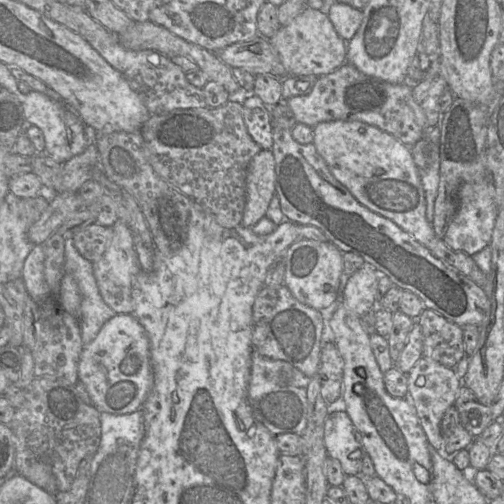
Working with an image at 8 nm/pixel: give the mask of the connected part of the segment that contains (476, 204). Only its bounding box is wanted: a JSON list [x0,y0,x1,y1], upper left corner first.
[442,180,499,256]

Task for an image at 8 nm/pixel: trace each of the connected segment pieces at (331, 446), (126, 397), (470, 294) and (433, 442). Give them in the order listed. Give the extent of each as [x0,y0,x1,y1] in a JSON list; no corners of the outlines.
[[324,411,366,476],[78,314,154,414],[271,126,490,327],[407,357,462,452]]

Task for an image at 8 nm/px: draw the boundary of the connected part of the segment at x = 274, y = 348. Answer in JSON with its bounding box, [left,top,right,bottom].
[252,285,324,378]

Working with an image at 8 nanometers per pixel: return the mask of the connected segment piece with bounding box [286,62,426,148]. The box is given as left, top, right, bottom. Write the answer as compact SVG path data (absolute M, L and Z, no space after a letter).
M349 62L319 76L308 94L290 97L286 103L296 122L310 127L324 121L357 120L393 135L409 148L426 134L426 117L415 102L410 86L406 83L391 84L367 76Z

